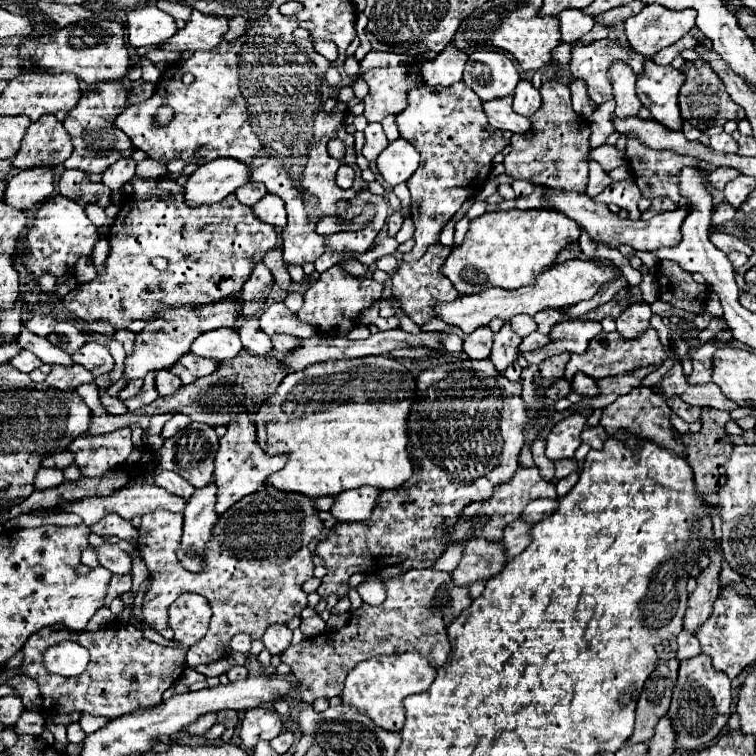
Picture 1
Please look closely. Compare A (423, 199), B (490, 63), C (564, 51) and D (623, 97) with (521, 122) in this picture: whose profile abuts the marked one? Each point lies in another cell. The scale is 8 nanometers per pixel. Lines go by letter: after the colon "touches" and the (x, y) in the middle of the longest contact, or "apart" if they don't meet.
A: touches (490, 123)
B: touches (497, 98)
C: apart
D: apart

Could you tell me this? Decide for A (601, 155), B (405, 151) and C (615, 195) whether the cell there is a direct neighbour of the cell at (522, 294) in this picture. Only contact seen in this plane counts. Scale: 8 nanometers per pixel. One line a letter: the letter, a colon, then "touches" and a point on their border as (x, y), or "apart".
A: apart
B: apart
C: apart

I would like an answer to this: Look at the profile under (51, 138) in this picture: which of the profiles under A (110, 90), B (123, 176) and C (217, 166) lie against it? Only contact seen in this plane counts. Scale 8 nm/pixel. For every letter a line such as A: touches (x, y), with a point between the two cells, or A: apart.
A: touches (71, 141)
B: apart
C: apart

